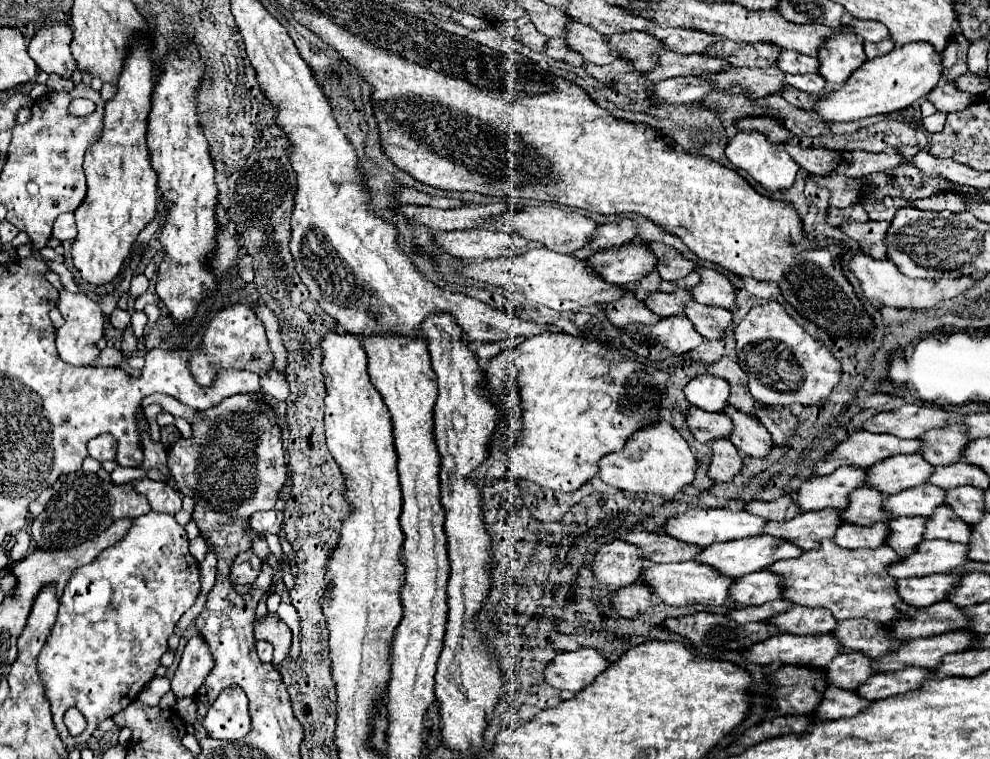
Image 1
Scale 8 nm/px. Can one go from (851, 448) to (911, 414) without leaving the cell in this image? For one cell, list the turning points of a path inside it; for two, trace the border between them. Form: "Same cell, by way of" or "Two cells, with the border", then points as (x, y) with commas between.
Two cells, with the border (862, 430), (871, 431), (874, 433), (887, 433), (907, 440), (920, 439)

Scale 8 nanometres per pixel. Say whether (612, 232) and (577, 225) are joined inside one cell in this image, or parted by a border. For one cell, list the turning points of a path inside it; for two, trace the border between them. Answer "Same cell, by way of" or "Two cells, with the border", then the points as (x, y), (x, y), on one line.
Two cells, with the border (574, 254), (578, 249), (583, 249), (590, 243), (592, 235), (594, 235), (599, 226)

